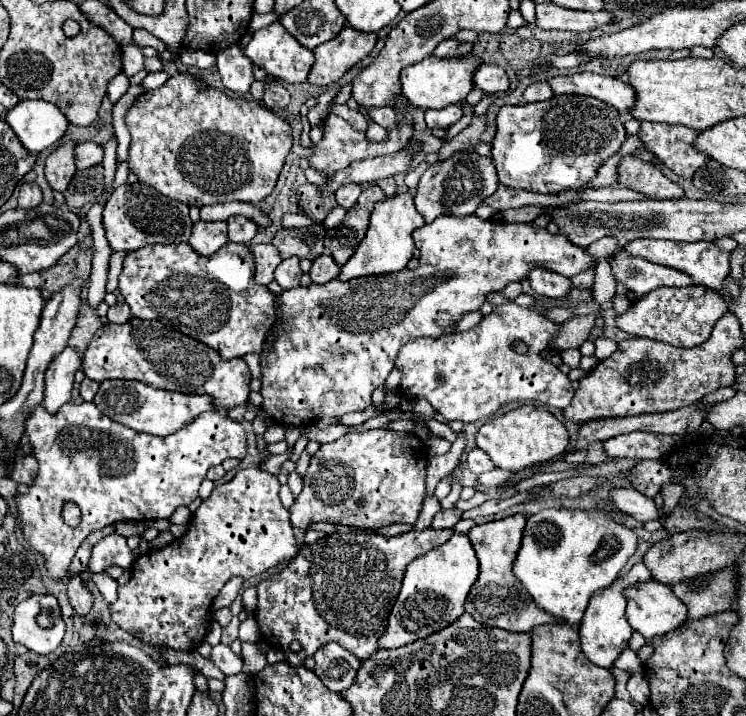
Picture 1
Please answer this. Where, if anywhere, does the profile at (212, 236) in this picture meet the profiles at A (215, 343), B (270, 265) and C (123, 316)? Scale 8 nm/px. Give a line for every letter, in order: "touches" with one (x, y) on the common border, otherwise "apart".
A: touches (205, 254)
B: apart
C: apart

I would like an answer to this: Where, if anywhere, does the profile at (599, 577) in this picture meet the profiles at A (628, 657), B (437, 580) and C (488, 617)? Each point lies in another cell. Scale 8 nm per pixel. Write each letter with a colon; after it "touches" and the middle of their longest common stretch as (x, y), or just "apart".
A: apart
B: apart
C: touches (521, 584)

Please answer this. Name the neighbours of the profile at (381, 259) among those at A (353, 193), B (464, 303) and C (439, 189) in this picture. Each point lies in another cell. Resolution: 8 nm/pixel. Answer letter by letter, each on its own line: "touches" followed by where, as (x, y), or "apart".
A: apart
B: touches (371, 274)
C: touches (418, 211)

